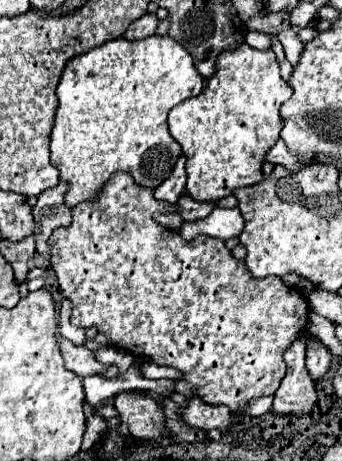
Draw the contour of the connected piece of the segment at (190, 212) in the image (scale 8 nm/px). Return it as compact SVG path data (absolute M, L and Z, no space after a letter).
M183 193L177 201L179 205L179 215L183 217L183 221L199 221L199 219L205 219L215 205L211 203L201 203L201 201L195 201L191 197L187 197L187 193Z

